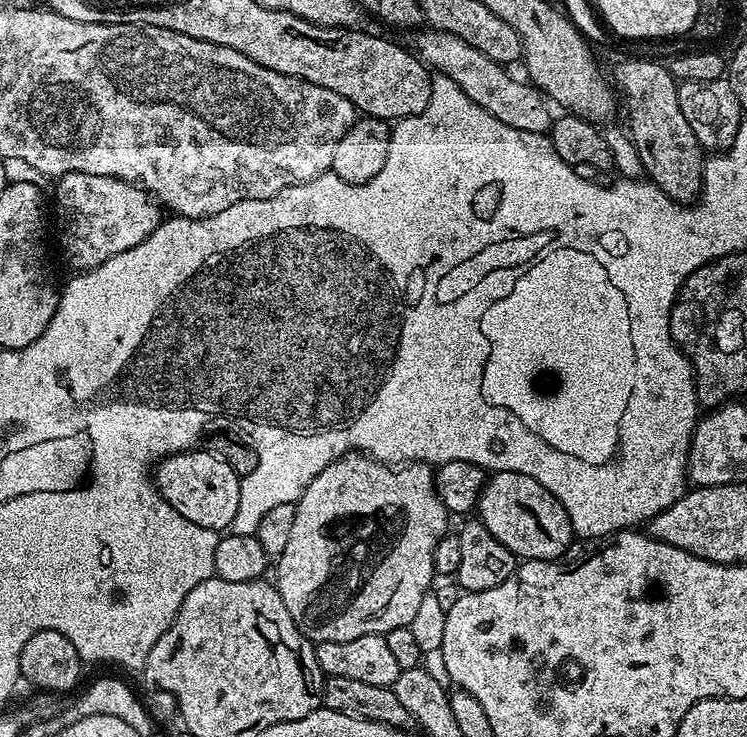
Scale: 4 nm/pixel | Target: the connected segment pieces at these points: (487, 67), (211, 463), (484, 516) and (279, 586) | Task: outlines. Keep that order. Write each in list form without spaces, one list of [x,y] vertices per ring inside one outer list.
[[[424,30],[424,33],[416,40],[416,48],[415,51],[429,69],[458,82],[466,98],[478,102],[478,106],[494,114],[498,122],[506,122],[506,126],[514,126],[514,130],[523,132],[544,134],[551,128],[554,119],[548,112],[545,97],[531,83],[507,76],[504,73],[507,72],[505,65],[486,58],[482,50],[474,50],[474,46],[466,46],[466,42],[462,42],[460,38],[454,38],[454,34],[435,30]]]
[[[203,450],[176,452],[167,456],[154,468],[156,488],[194,526],[202,526],[211,532],[223,533],[231,529],[234,514],[238,514],[238,494],[240,493],[240,477],[222,458]]]
[[[494,472],[485,479],[480,496],[476,500],[475,511],[480,523],[512,551],[513,556],[525,560],[559,561],[560,555],[574,541],[572,523],[558,498],[542,486],[542,482],[534,482],[530,474],[517,472]]]
[[[350,450],[345,456],[338,456],[332,460],[330,466],[326,466],[322,474],[315,476],[299,495],[300,500],[295,501],[294,527],[290,530],[286,550],[282,550],[282,554],[274,560],[274,568],[276,564],[274,583],[282,602],[286,602],[286,610],[290,610],[290,618],[294,618],[300,633],[307,640],[321,644],[322,642],[350,642],[350,638],[362,638],[366,634],[378,636],[395,628],[409,627],[418,606],[422,603],[422,598],[429,595],[433,587],[434,546],[438,546],[438,542],[449,531],[450,513],[442,498],[438,498],[433,465],[427,462],[404,462],[397,466],[392,462],[374,460],[371,455],[359,450]]]

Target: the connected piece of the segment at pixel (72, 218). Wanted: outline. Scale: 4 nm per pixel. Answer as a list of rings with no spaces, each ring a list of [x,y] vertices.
[[[67,172],[59,177],[56,184],[56,236],[60,239],[60,248],[68,255],[70,263],[76,270],[97,268],[102,262],[114,258],[114,254],[122,254],[122,250],[130,250],[141,244],[162,223],[162,208],[149,193],[139,184],[128,184],[117,176],[99,176],[98,174],[82,174]]]

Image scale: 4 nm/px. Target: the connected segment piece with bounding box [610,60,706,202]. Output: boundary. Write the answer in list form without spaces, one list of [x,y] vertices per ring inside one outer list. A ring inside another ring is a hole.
[[[624,60],[610,72],[610,80],[622,101],[622,112],[628,115],[628,132],[632,135],[632,144],[636,147],[636,156],[644,167],[649,181],[661,188],[669,198],[677,202],[695,201],[704,187],[704,162],[706,149],[694,138],[690,122],[678,106],[678,81],[663,63],[655,64],[652,60]]]

